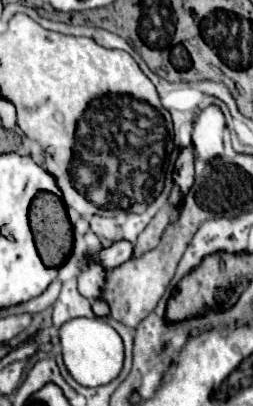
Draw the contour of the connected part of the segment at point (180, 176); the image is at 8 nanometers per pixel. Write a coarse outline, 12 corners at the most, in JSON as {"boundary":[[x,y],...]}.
{"boundary":[[182,149],[176,161],[174,183],[182,193],[194,181],[194,149]]}

